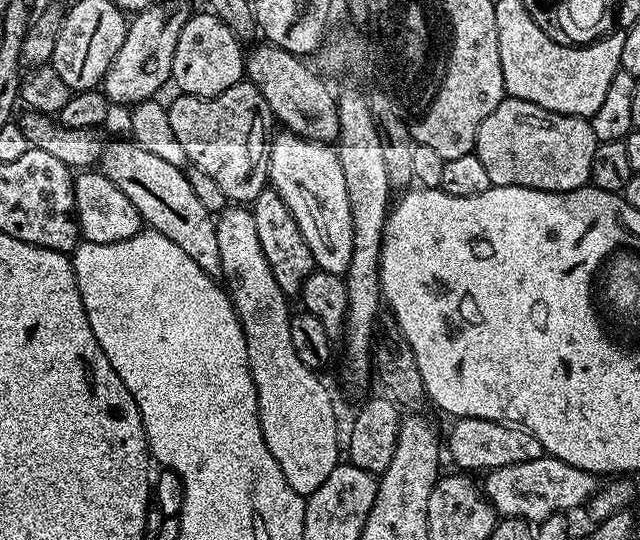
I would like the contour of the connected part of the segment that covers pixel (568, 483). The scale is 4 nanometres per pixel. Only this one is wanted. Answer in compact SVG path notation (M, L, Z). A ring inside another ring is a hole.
M547 456L526 460L526 464L510 464L506 468L489 470L483 478L484 496L501 519L521 518L531 524L544 522L551 514L568 514L579 506L583 507L598 489L597 475Z

